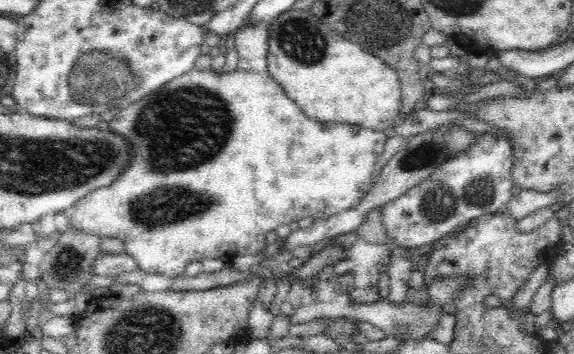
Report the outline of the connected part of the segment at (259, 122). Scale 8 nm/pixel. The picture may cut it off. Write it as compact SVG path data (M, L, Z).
M266 55L244 60L250 63L251 70L236 69L233 72L220 74L210 70L208 66L202 70L194 67L188 73L172 79L158 91L118 111L107 129L129 144L130 164L109 187L87 193L66 213L70 225L68 229L90 232L99 238L118 238L125 245L124 251L137 261L139 270L146 274L159 274L172 279L184 275L186 265L196 259L202 262L205 257L229 259L236 255L256 255L266 246L267 233L275 232L278 226L290 225L305 218L312 218L314 221L330 219L342 211L354 209L374 185L373 172L384 152L389 133L336 121L326 124L308 119L298 105L286 96L280 84L268 74Z

